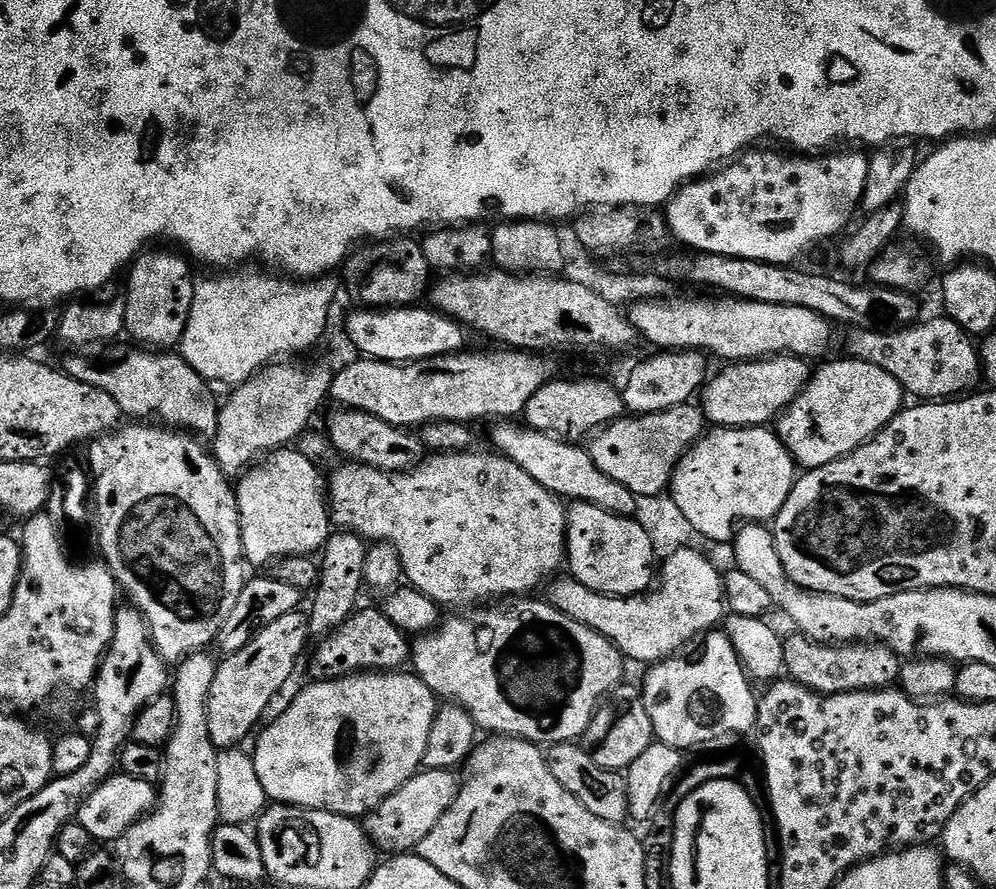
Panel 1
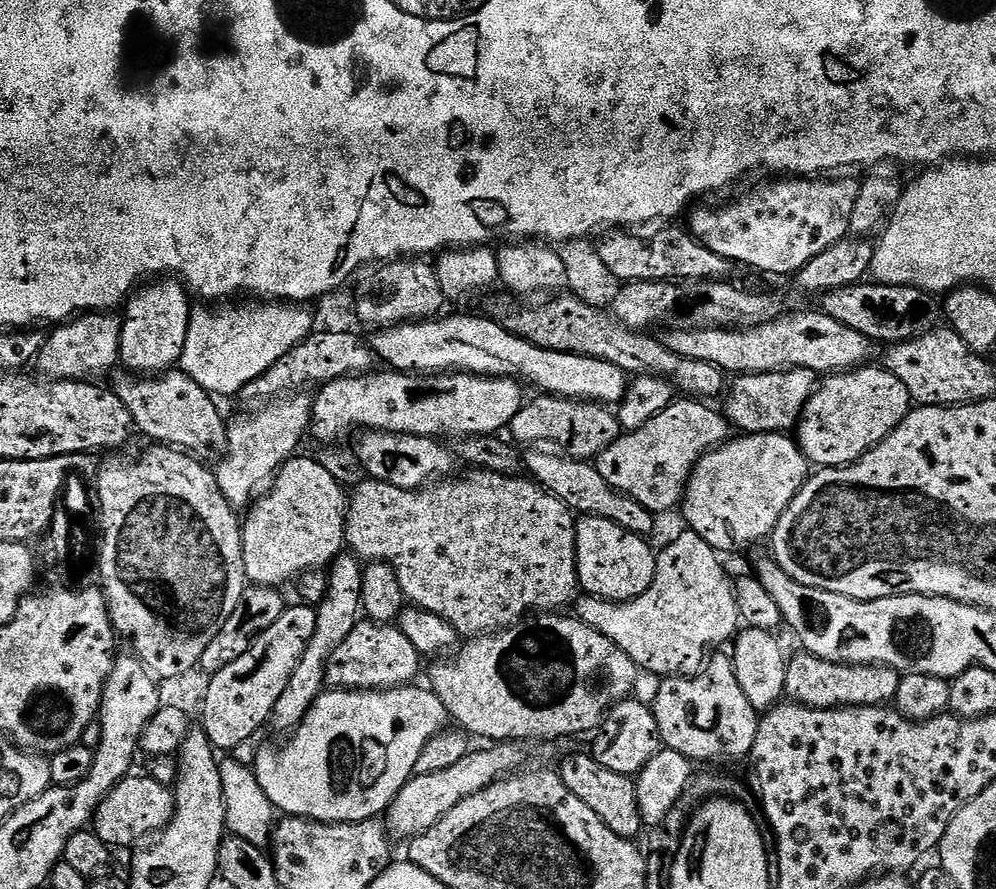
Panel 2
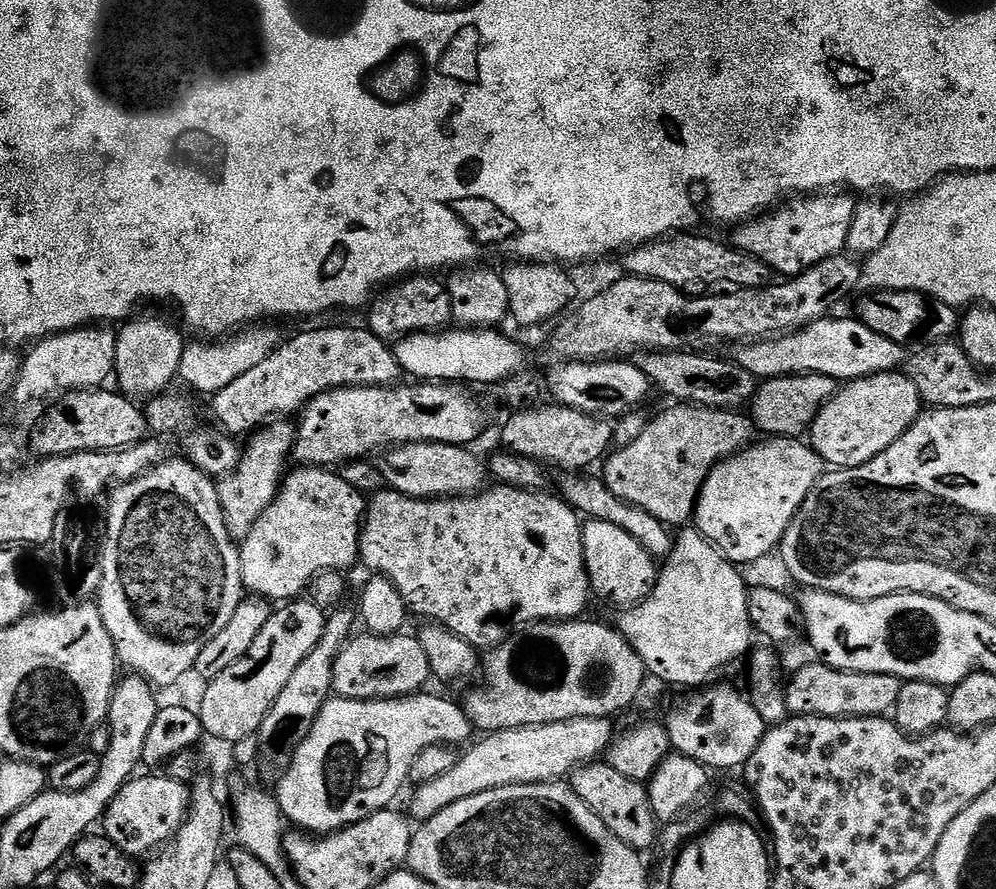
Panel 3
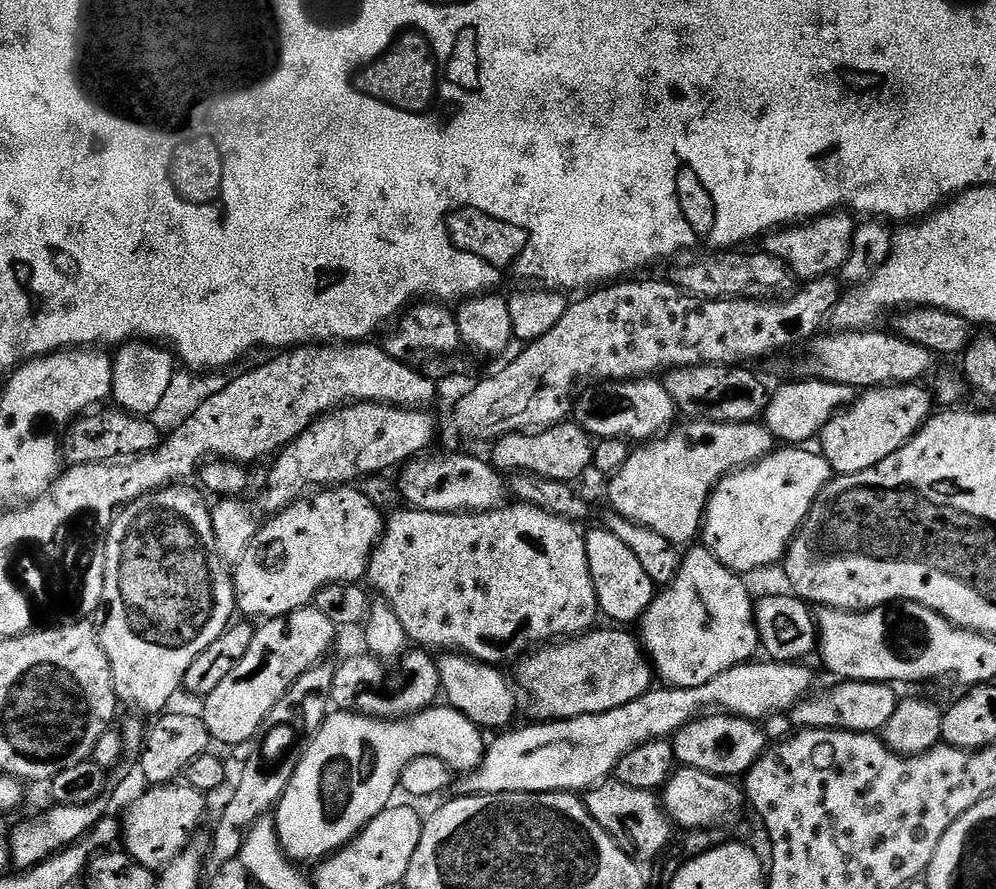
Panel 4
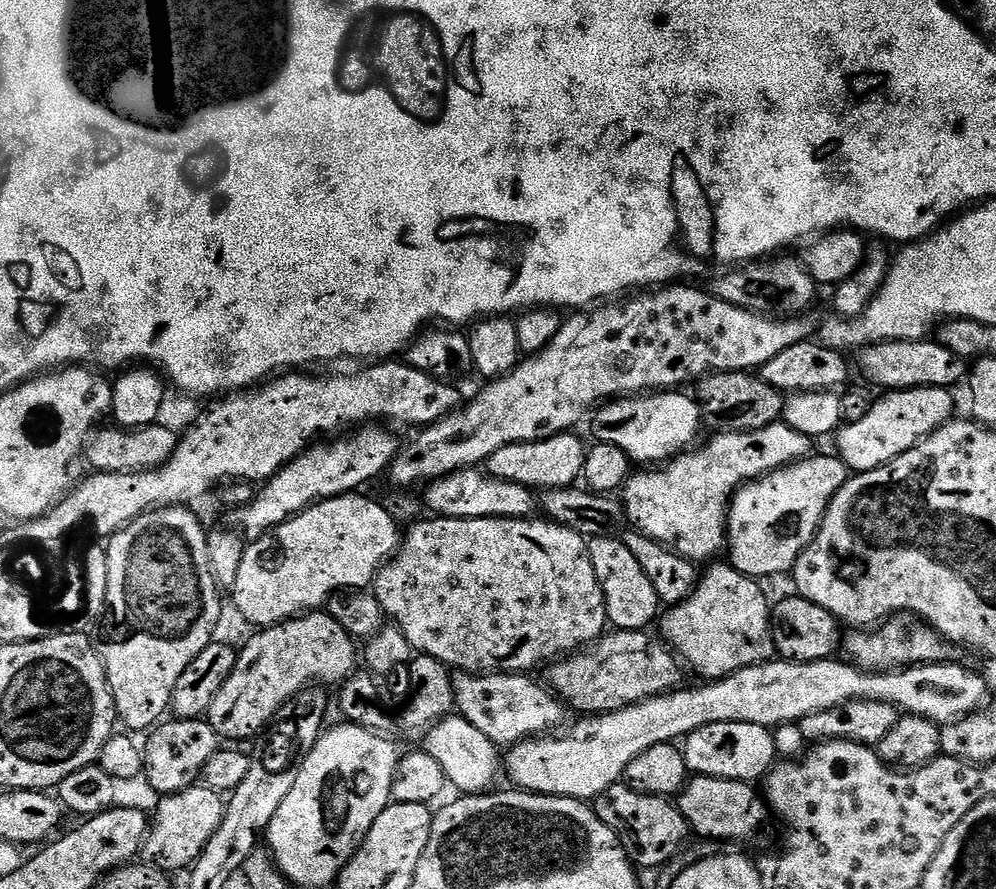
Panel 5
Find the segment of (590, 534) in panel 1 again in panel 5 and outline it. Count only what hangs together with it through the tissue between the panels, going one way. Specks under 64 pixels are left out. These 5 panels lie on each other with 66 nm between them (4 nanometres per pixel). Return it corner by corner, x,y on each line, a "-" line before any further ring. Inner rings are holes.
593,536
588,540
588,549
594,574
598,574
598,586
602,586
609,625
622,632
647,629
647,624
661,615
662,605
658,594
654,594
654,586
650,586
650,578
646,578
642,566
638,566
638,558
634,558
623,539
616,536

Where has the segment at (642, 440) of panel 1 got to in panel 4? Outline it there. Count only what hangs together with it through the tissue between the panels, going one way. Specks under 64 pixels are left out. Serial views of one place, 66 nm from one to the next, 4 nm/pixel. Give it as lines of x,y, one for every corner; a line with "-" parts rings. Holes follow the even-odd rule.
692,418
684,423
688,424
677,423
655,440
633,447
625,464
617,472
613,472
607,481
608,500
612,503
611,511
617,512
631,524
641,524
654,530
654,534
662,534
662,538
677,546
691,545
695,541
692,539
695,536
697,539
701,535
708,499
712,497
712,492
720,479
738,468
745,468
747,464
756,464
764,456
771,454
778,444
772,431
760,422
727,424

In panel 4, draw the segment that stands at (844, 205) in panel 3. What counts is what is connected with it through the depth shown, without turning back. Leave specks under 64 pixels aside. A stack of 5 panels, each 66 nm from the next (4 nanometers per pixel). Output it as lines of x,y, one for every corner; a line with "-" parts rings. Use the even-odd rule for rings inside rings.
847,211
829,212
827,216
818,216
814,220
801,222
795,226
785,226
763,237
763,251
774,258
786,262
797,281
820,280
823,276
839,273
840,268
850,258
854,242
854,230
857,221

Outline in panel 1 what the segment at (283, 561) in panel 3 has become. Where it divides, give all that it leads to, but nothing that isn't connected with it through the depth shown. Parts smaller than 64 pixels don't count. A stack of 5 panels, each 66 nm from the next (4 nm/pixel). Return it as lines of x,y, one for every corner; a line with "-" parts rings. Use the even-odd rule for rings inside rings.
285,446
268,453
239,477
240,485
237,483
234,488
244,558
256,570
287,556
319,553
334,532
325,477
320,477
310,457
294,449

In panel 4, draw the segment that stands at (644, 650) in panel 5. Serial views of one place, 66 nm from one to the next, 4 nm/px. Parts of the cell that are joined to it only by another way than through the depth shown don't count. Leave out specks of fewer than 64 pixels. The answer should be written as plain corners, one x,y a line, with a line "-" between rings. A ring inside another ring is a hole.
589,630
583,636
568,638
551,646
537,646
515,661
515,687
523,695
524,692
528,695
528,700
532,703
532,712
536,715
533,717
537,721
569,720
586,714
618,710
618,706
626,706
626,702
642,698
642,694
646,694
653,687
654,669
639,639
633,633
631,636
628,630
600,631

